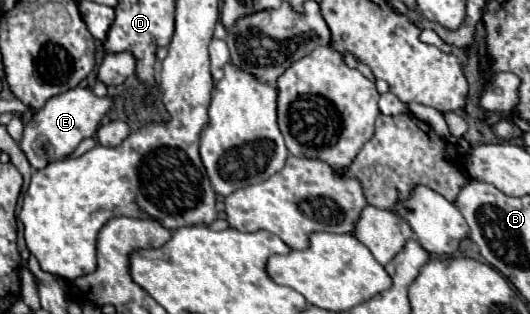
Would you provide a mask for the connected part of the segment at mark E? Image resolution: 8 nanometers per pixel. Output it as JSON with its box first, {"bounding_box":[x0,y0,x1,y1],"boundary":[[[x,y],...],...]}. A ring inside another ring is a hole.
{"bounding_box":[20,87,112,169],"boundary":[[[74,87],[66,93],[60,93],[46,101],[46,105],[30,119],[30,123],[24,127],[24,135],[20,141],[20,149],[28,157],[30,165],[34,169],[42,169],[52,161],[64,159],[72,155],[72,151],[78,147],[78,143],[86,137],[94,137],[100,119],[108,113],[112,101],[108,97],[100,99],[92,91],[84,87]]]}

